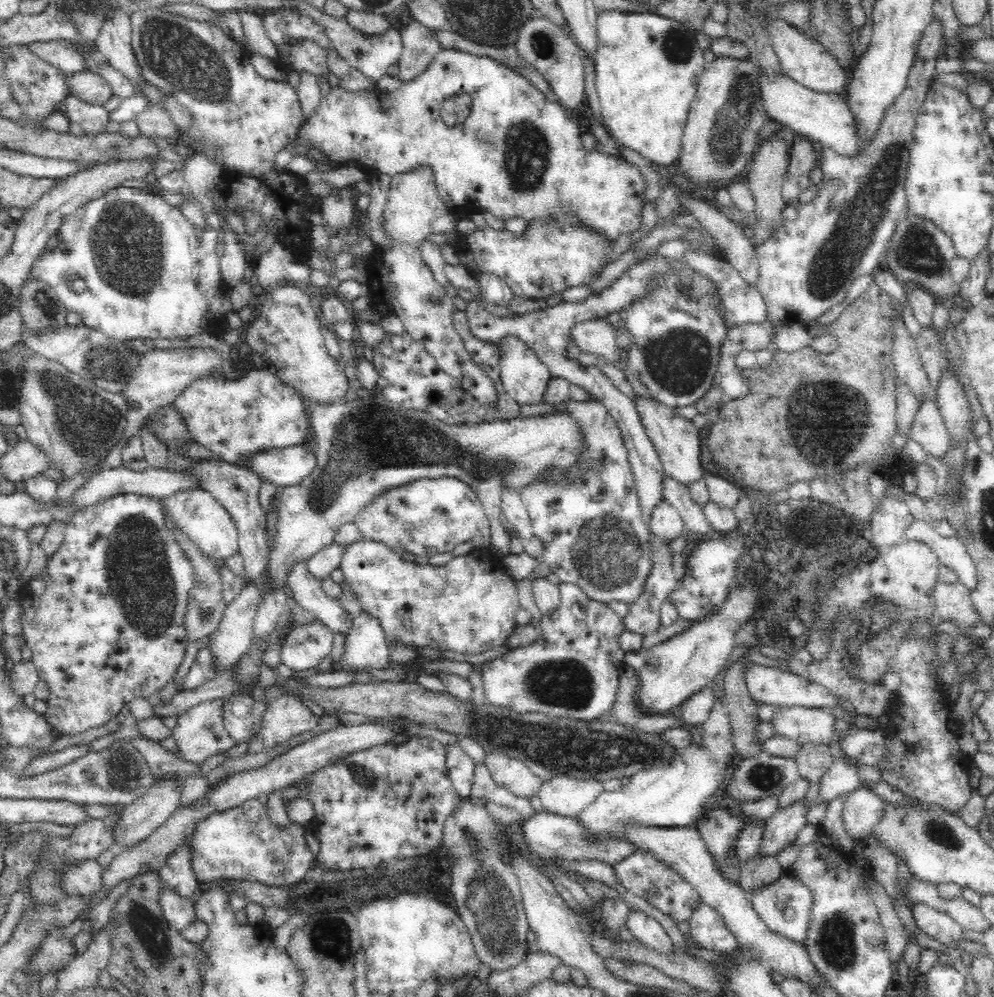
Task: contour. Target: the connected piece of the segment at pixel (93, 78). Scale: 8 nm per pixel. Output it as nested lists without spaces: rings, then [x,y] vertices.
[[[82,70],[71,74],[68,94],[70,92],[76,93],[86,102],[98,106],[102,106],[104,102],[108,102],[114,96],[114,91],[112,91],[108,79],[105,79],[100,73],[90,70]]]

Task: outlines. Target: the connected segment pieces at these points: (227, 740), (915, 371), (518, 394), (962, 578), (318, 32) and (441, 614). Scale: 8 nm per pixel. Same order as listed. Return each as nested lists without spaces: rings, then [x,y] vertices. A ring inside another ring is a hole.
[[[216,697],[199,702],[178,715],[177,725],[172,734],[178,747],[178,755],[199,766],[205,759],[214,754],[225,753],[227,750],[231,750],[230,748],[235,748],[238,741],[234,741],[232,735],[226,731],[222,716],[224,702],[229,700],[230,697]]]
[[[902,318],[894,320],[893,360],[900,383],[910,391],[919,405],[923,403],[939,404],[939,386],[933,384],[927,376],[921,356],[917,350],[917,341],[907,331]]]
[[[516,334],[502,337],[496,345],[500,356],[499,374],[507,393],[520,407],[542,403],[551,375],[539,356]]]
[[[913,522],[906,528],[904,536],[906,540],[917,540],[927,544],[939,558],[939,564],[947,566],[956,574],[958,582],[966,586],[971,593],[976,590],[976,586],[978,586],[977,568],[965,546],[956,536],[945,537],[936,533],[934,529],[930,534],[930,532],[926,532],[924,526],[914,526]],[[916,528],[922,528],[924,532],[916,530]]]
[[[267,10],[261,12],[266,35],[275,44],[296,44],[302,40],[316,42],[322,50],[328,52],[332,41],[322,27],[302,17],[296,11]]]
[[[358,540],[344,552],[339,568],[344,584],[355,593],[362,612],[378,621],[388,646],[431,648],[446,656],[466,658],[469,654],[484,653],[493,647],[505,646],[517,627],[515,612],[520,608],[516,579],[505,570],[502,559],[491,556],[485,549],[470,549],[462,556],[455,556],[442,566],[406,562],[396,551],[381,541]]]

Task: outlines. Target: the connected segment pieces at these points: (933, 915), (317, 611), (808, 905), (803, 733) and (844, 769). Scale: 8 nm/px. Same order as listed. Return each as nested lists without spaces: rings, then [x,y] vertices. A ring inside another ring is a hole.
[[[922,902],[912,904],[912,916],[916,921],[916,926],[937,939],[940,944],[958,948],[957,938],[962,935],[962,927],[956,923],[948,914],[934,910]]]
[[[300,559],[299,561],[294,561],[289,566],[286,573],[285,584],[288,588],[292,589],[294,600],[296,600],[304,610],[312,612],[312,614],[315,615],[314,617],[316,620],[324,623],[324,625],[326,625],[333,634],[347,634],[353,623],[352,615],[343,608],[340,601],[326,596],[326,593],[322,590],[320,579],[310,573],[306,560]]]
[[[785,873],[770,887],[758,891],[750,898],[759,918],[768,925],[770,930],[805,947],[808,940],[808,926],[815,906],[813,891],[790,873]]]
[[[789,706],[776,709],[768,721],[775,734],[802,744],[832,742],[836,719],[829,709]]]
[[[852,758],[836,759],[828,770],[824,771],[820,779],[819,797],[820,806],[828,807],[836,798],[846,797],[861,787],[858,776],[857,760]]]

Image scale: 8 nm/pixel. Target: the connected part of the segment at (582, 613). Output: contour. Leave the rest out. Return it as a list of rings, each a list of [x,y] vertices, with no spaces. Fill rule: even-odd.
[[[559,583],[560,606],[554,614],[543,615],[538,625],[539,638],[529,646],[509,649],[507,654],[486,662],[481,670],[482,692],[485,702],[522,714],[540,712],[552,718],[592,720],[610,712],[618,686],[617,666],[625,652],[620,648],[619,636],[626,630],[622,618],[606,603],[594,600],[575,584]]]

